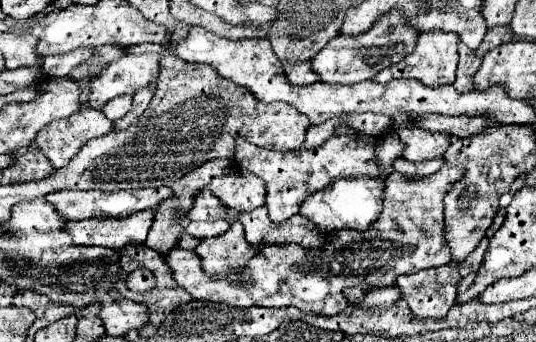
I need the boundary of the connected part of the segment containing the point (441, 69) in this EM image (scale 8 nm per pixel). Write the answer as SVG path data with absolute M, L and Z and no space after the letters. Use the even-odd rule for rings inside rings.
M432 31L432 33L420 33L414 51L410 53L410 57L404 57L400 63L390 65L388 69L382 69L374 79L378 83L386 83L392 79L400 79L400 77L410 77L410 79L418 79L428 87L440 87L440 85L452 85L454 83L454 73L456 73L456 63L458 63L458 51L456 51L456 43L458 43L458 35L456 33L440 33L440 31Z

